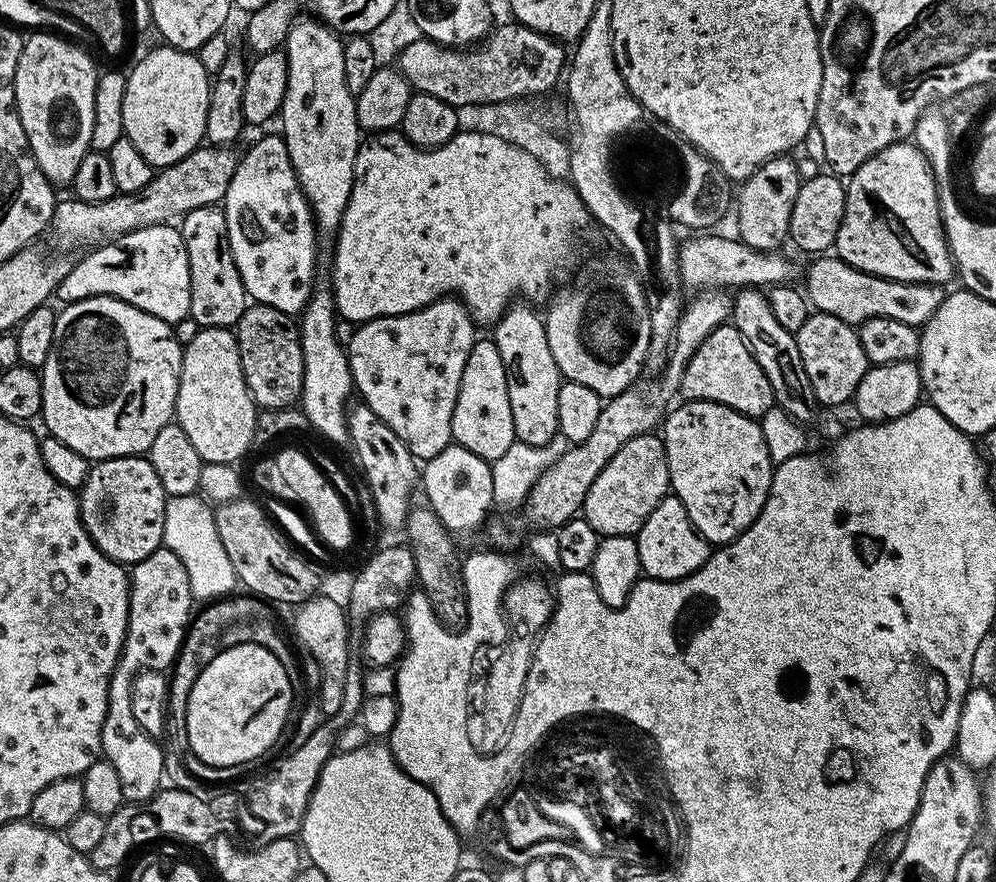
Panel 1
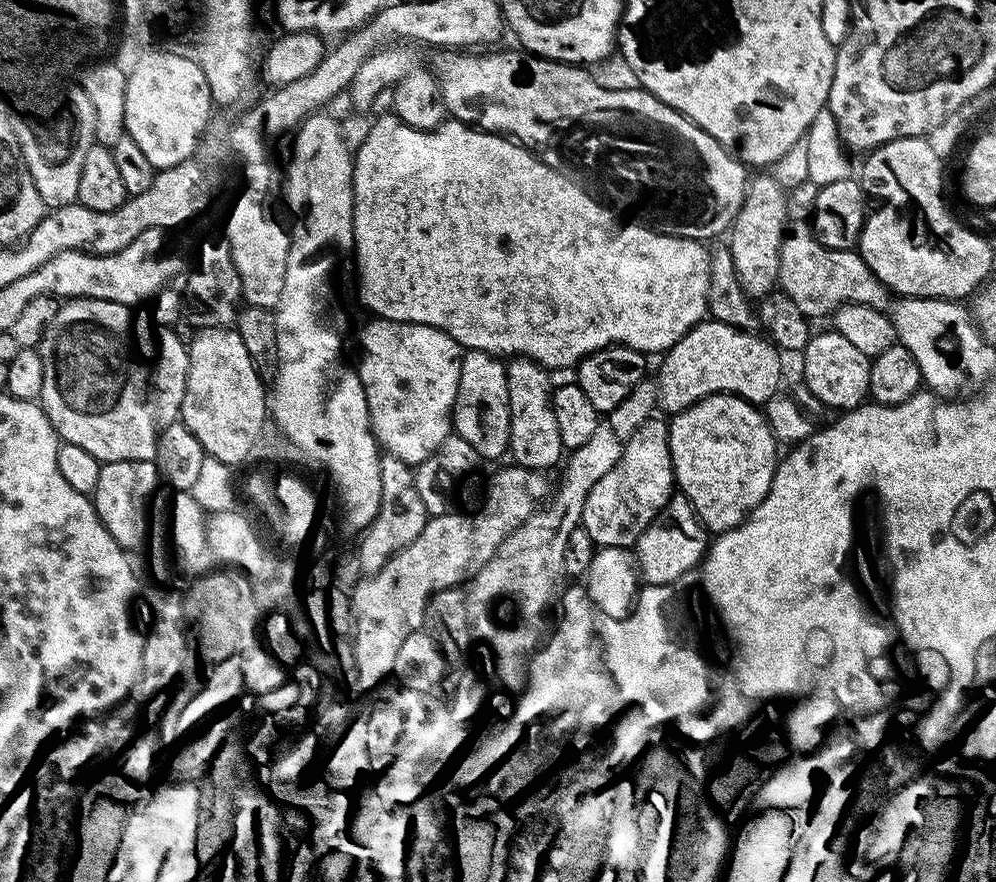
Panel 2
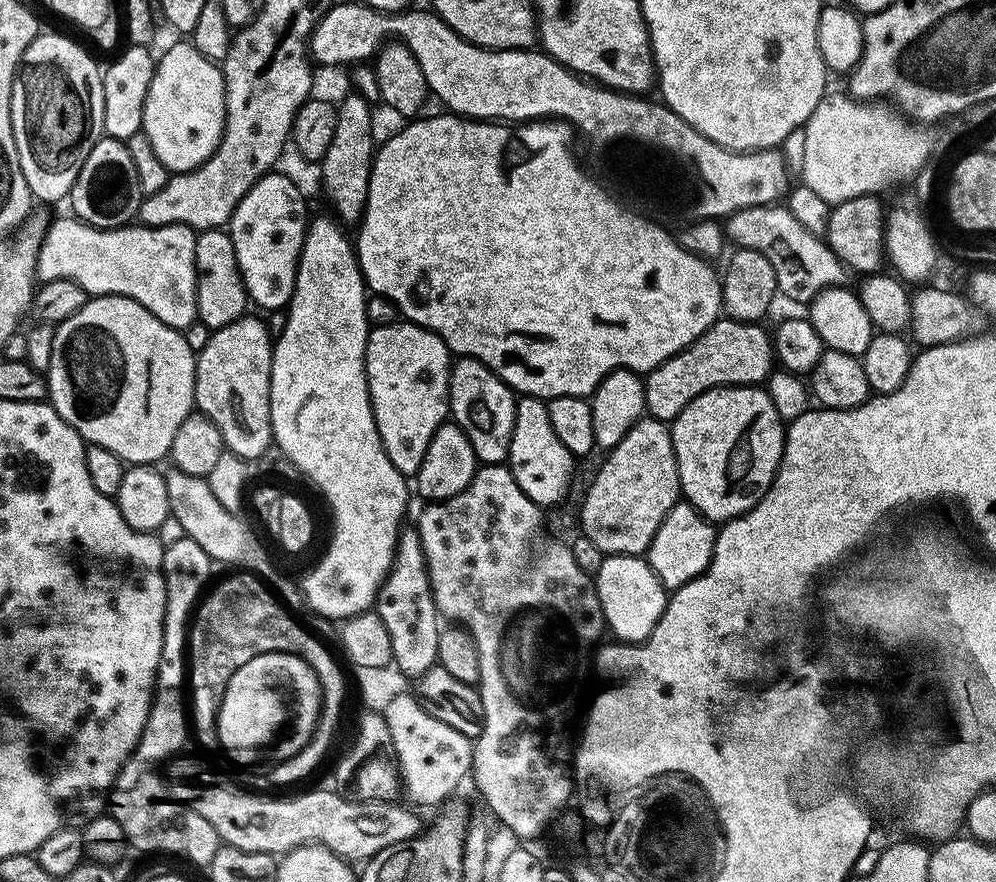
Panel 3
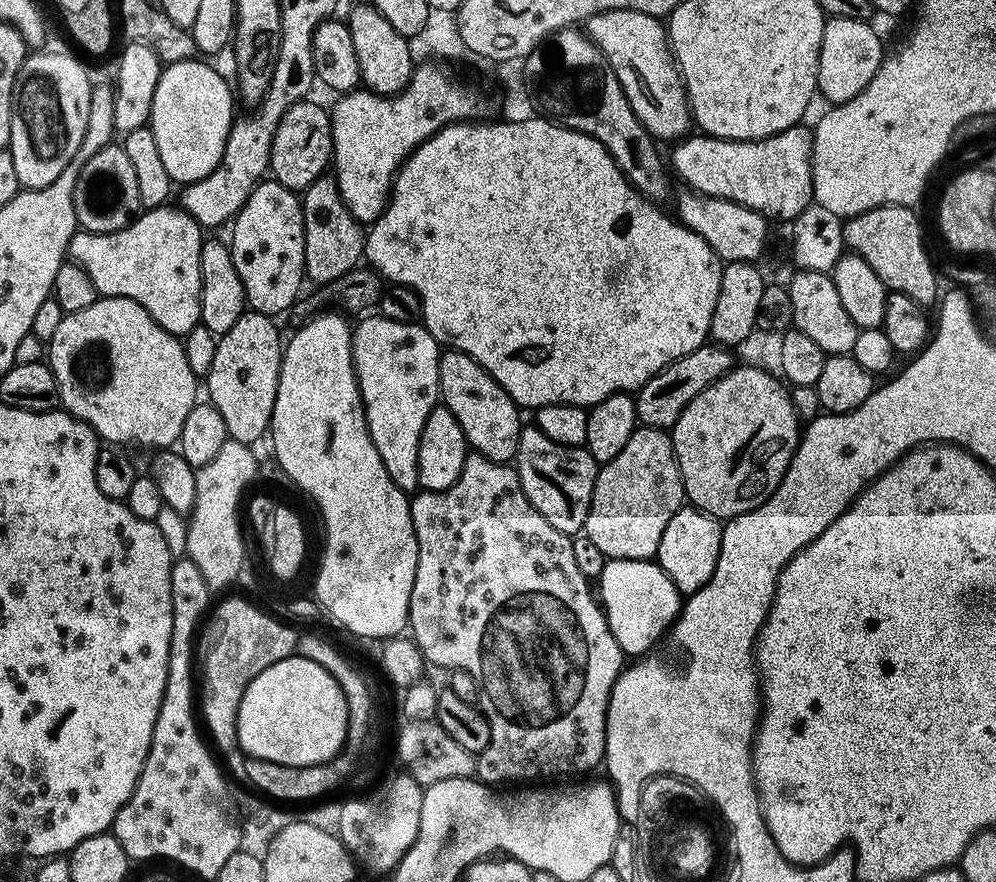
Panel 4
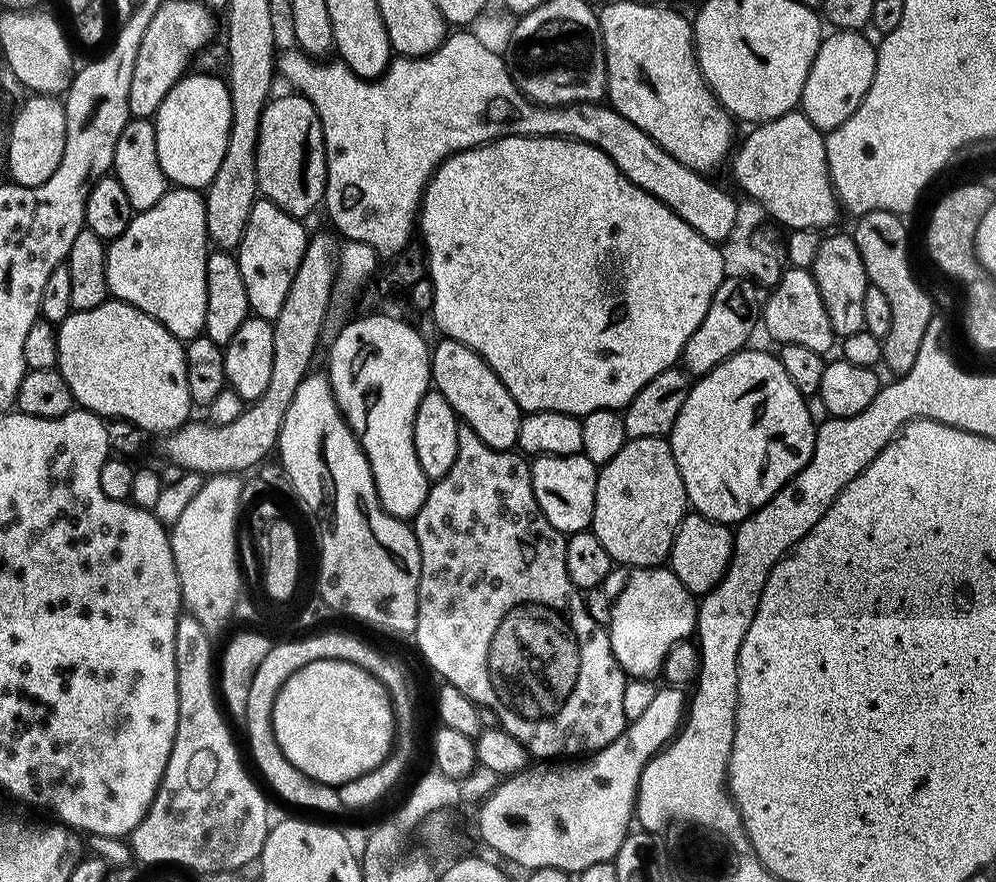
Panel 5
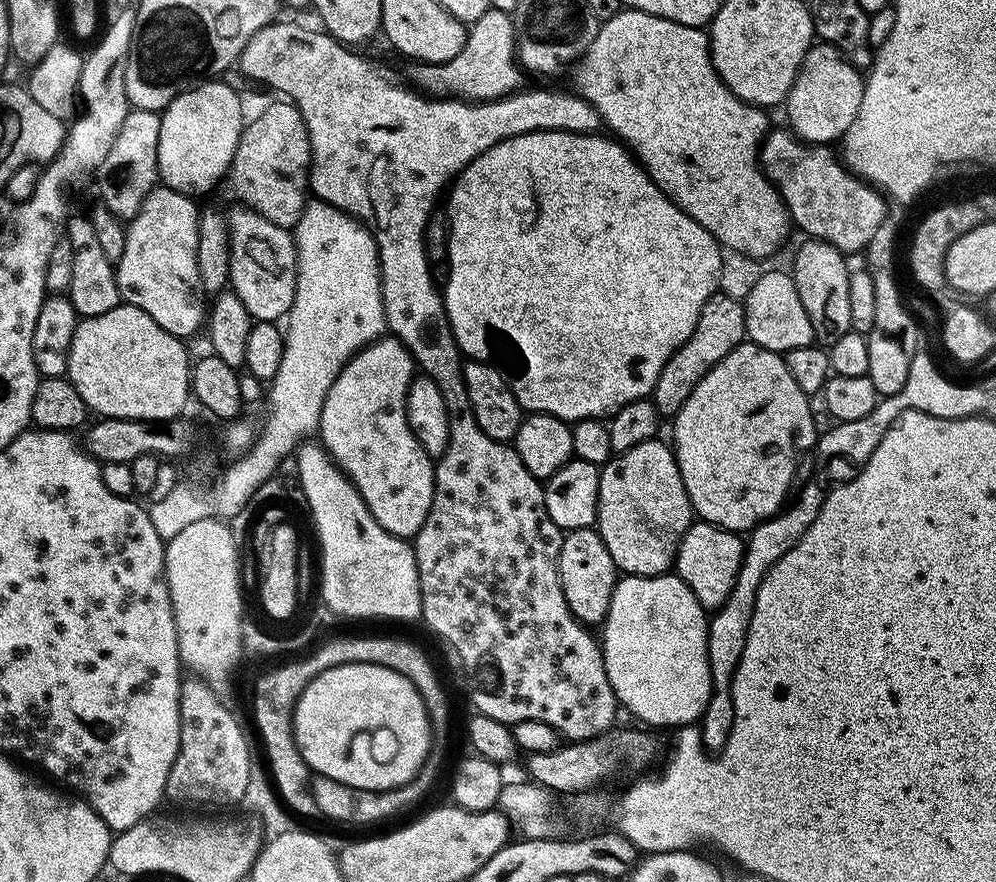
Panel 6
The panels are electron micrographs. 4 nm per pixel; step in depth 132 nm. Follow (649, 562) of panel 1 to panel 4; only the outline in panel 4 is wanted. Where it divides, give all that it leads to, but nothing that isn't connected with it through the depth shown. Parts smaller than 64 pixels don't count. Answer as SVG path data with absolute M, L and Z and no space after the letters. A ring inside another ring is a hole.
M691 506L679 508L666 526L662 542L658 542L655 563L660 565L660 569L670 578L670 582L674 582L674 586L681 594L697 592L710 582L718 566L723 533L721 521L717 517Z

